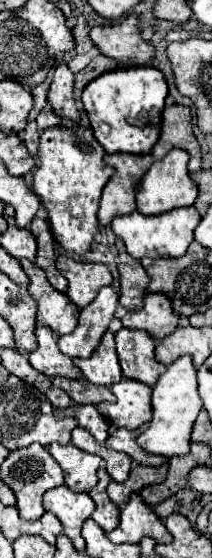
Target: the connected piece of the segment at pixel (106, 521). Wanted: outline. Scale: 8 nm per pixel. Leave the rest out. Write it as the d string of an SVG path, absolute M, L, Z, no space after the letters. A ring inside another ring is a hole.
M105 467L99 469L99 483L97 487L93 487L93 491L89 491L91 499L95 501L97 509L93 511L93 521L97 525L103 527L103 531L113 531L119 525L119 507L115 503L111 503L109 495L107 495L107 485L109 485L111 477L105 471Z

